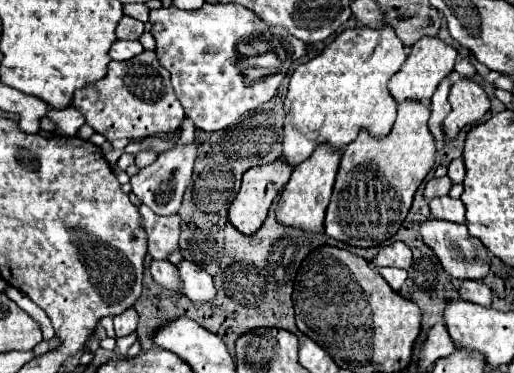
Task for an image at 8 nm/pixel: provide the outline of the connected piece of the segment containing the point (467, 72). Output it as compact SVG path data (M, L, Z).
M466 56L466 58L462 58L458 64L456 64L456 68L454 68L462 78L472 78L474 74L476 74L476 68L474 68L474 64L472 64L472 60L470 60L470 56Z

